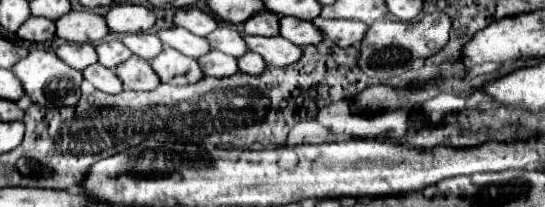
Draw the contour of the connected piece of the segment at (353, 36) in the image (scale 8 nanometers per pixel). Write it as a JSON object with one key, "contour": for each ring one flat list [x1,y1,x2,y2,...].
{"contour":[[318,16,312,22,316,26,320,26,320,30,324,32,324,36,330,38,330,40,334,40,340,48,358,46,364,40,364,34,368,30,368,26,358,20,324,19]]}

